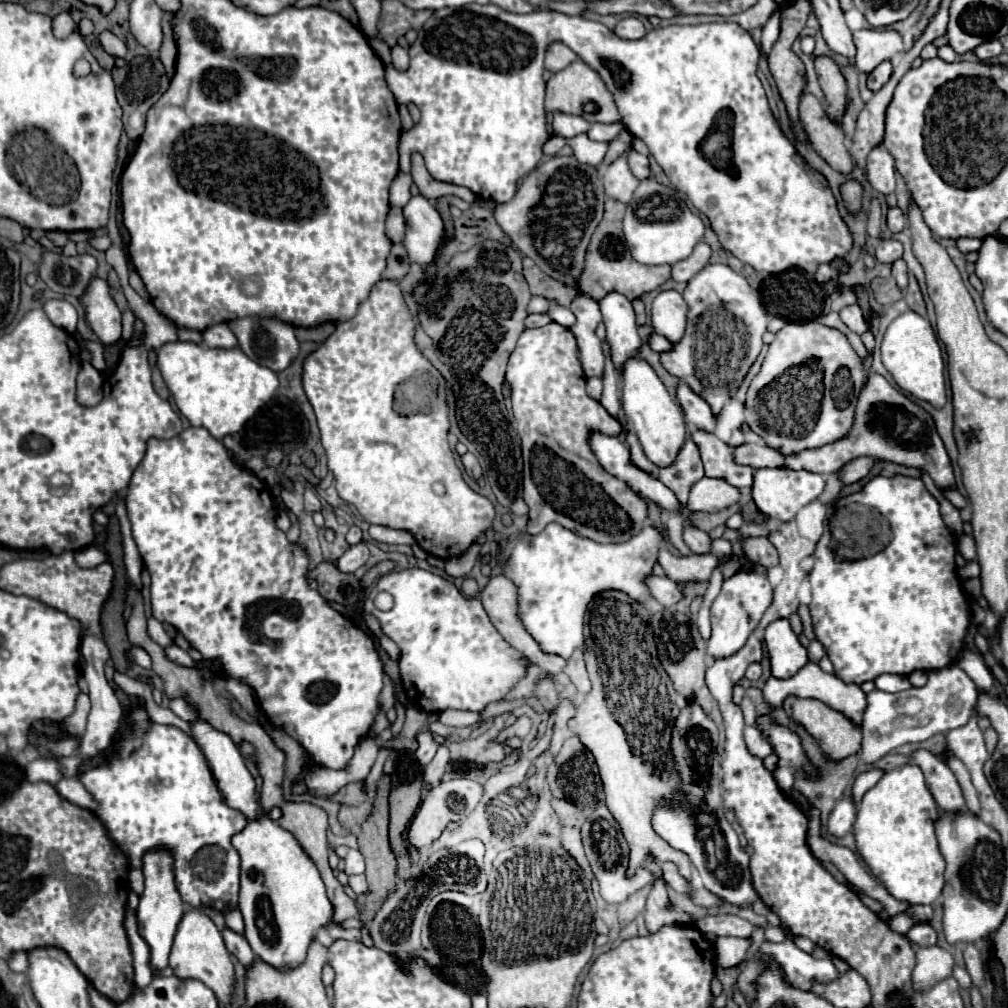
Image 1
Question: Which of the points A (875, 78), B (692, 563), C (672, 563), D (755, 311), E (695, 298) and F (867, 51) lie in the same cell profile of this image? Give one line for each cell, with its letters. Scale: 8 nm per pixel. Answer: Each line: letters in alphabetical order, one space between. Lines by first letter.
A
B C
D E
F

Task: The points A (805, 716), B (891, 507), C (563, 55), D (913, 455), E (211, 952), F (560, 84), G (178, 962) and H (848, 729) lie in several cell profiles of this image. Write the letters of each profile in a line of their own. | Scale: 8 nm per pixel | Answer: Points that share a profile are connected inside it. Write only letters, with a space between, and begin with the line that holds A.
A H
B
C
D
E G
F

